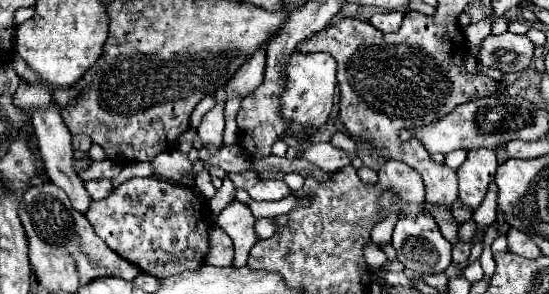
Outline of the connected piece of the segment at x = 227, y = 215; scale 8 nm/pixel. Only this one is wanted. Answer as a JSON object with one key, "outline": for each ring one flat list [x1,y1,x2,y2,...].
{"outline":[[232,200,216,218,216,224,234,240,236,256,234,256,234,268,246,266,250,248,258,242,254,234,254,216,250,208,244,202]]}

